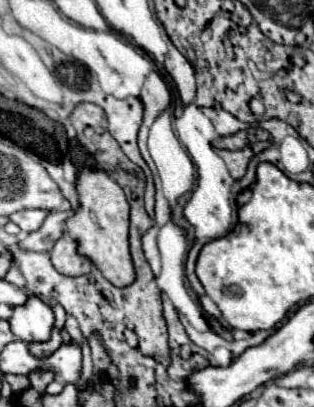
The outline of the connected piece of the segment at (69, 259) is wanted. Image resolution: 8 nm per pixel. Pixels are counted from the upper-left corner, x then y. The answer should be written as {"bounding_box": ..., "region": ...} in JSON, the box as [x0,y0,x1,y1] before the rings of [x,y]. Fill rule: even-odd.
{"bounding_box":[51,236,93,276],"region":[[[67,236],[59,238],[59,242],[55,242],[55,246],[51,250],[51,262],[53,262],[55,270],[65,276],[83,276],[83,274],[89,274],[93,268],[89,258],[83,258],[77,254],[75,242],[71,242],[71,238],[67,238]]]}

